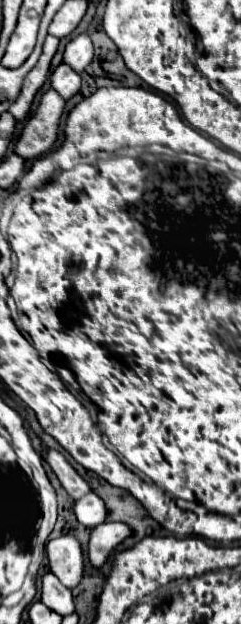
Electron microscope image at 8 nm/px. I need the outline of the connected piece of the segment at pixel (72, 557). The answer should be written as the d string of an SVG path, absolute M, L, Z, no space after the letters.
M60 536L56 540L50 540L46 550L50 570L58 576L58 580L66 588L78 586L84 574L84 552L80 542L74 536Z

